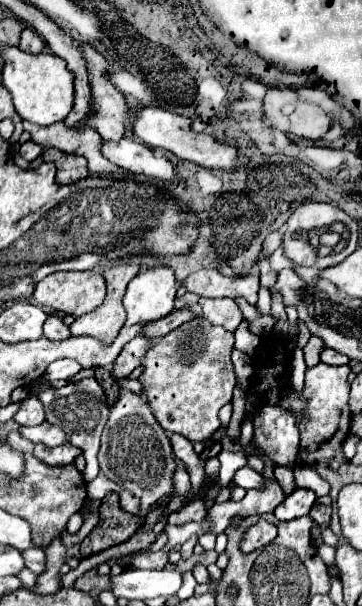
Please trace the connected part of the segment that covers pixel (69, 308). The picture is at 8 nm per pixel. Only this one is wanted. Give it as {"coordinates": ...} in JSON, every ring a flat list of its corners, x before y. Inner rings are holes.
{"coordinates":[[53,272,35,284,33,298,39,306,81,316,101,306,105,278,101,272]]}

